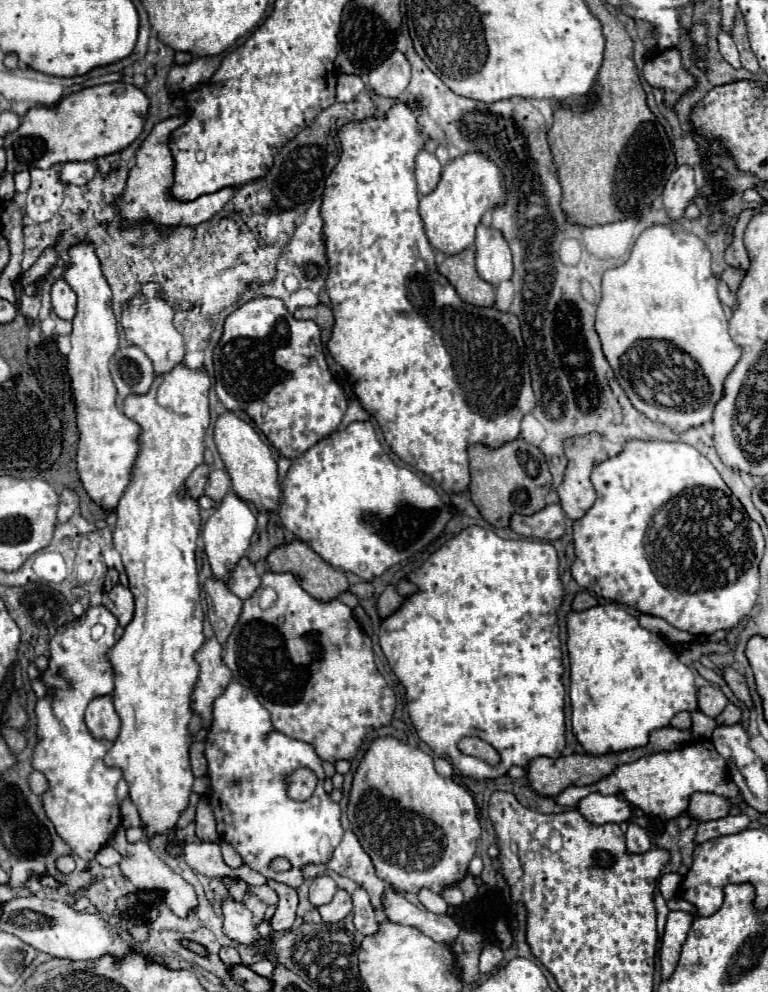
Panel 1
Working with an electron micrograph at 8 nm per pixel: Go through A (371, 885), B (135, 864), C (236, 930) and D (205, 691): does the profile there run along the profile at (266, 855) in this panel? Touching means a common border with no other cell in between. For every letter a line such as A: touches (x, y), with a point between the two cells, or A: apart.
A: touches (323, 862)
B: apart
C: apart
D: touches (214, 700)

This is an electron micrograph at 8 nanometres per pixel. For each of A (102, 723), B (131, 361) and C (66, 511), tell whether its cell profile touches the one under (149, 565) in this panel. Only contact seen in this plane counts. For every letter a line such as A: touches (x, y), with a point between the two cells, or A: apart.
A: touches (118, 717)
B: touches (138, 393)
C: apart

